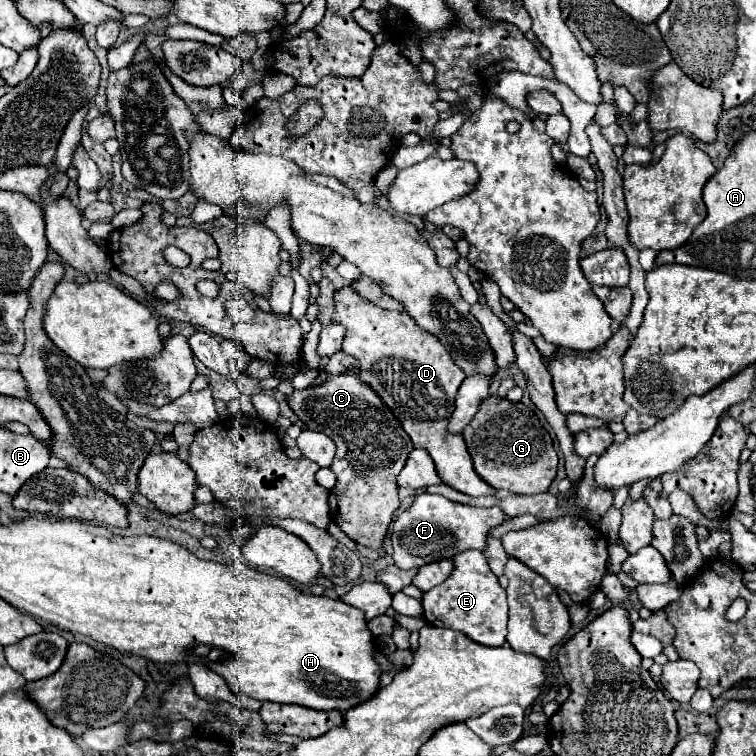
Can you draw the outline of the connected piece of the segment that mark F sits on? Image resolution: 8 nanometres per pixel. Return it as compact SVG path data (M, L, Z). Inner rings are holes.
M419 494L415 502L397 516L391 528L393 560L399 568L419 568L443 558L453 558L457 552L477 548L483 550L491 528L505 520L501 508L473 508L451 502L439 494Z

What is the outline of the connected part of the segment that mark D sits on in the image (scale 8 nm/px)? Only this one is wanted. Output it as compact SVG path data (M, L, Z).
M349 286L337 290L333 322L347 328L343 352L357 360L361 370L359 378L369 382L369 386L401 420L413 446L429 452L443 484L473 498L489 494L495 496L495 488L483 482L473 470L463 436L453 436L447 432L457 388L465 380L465 374L453 364L449 350L435 336L429 336L429 332L417 328L405 312L373 306Z

